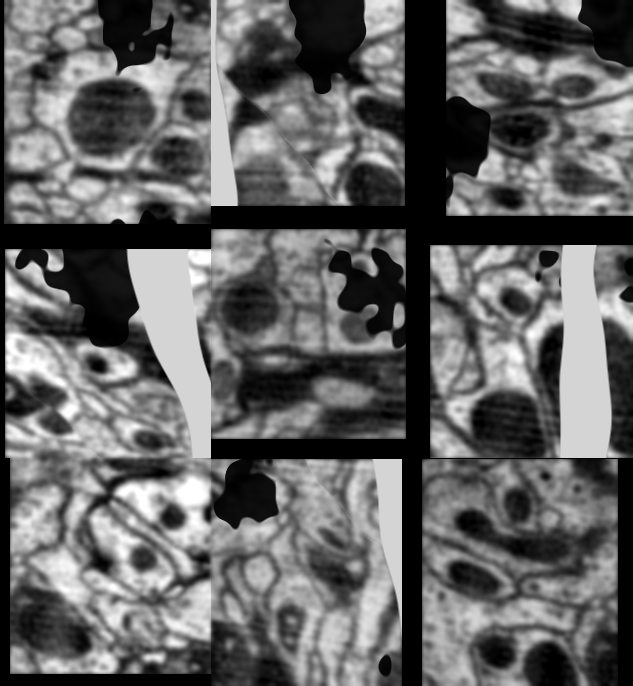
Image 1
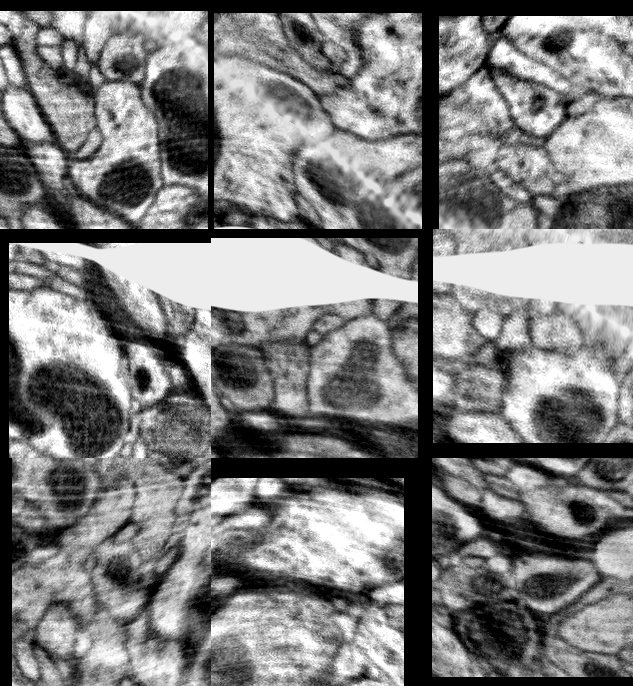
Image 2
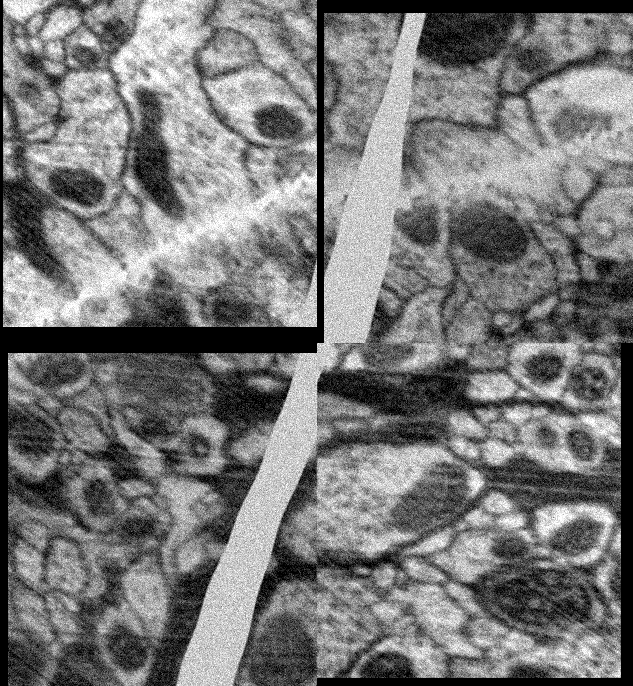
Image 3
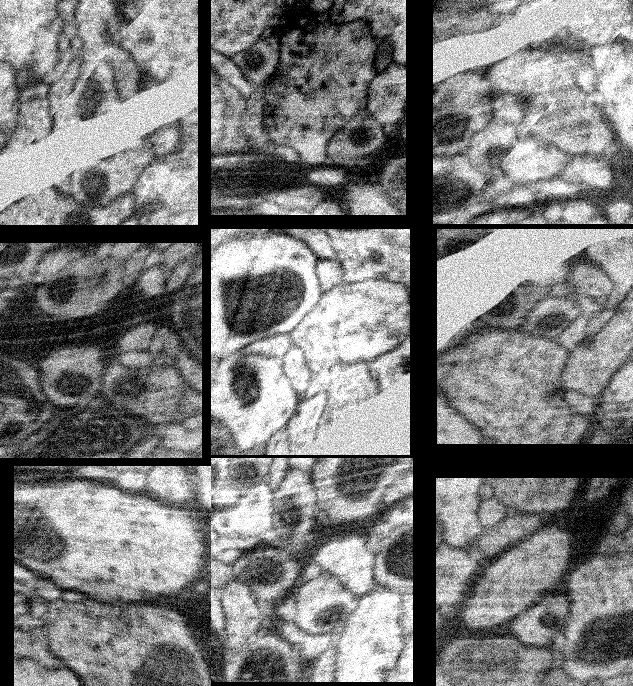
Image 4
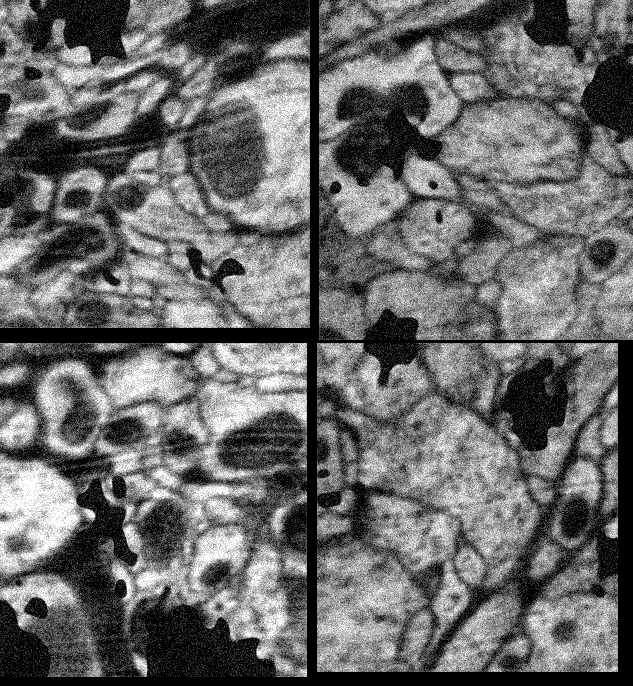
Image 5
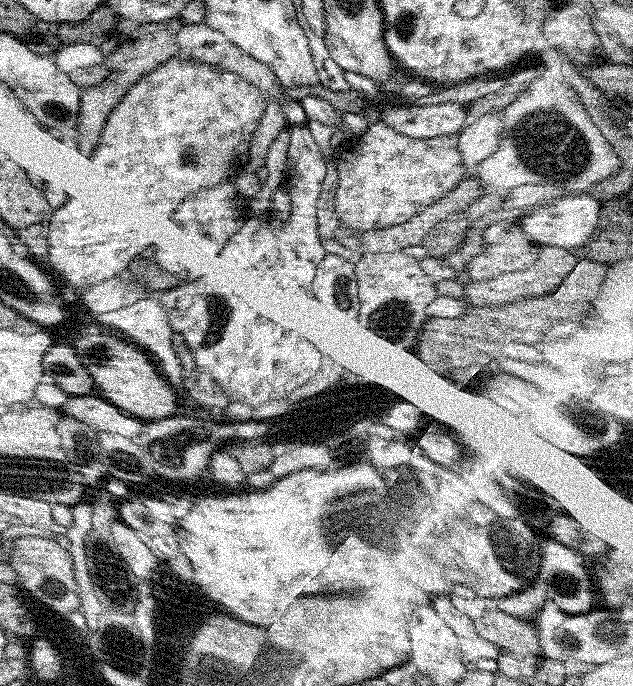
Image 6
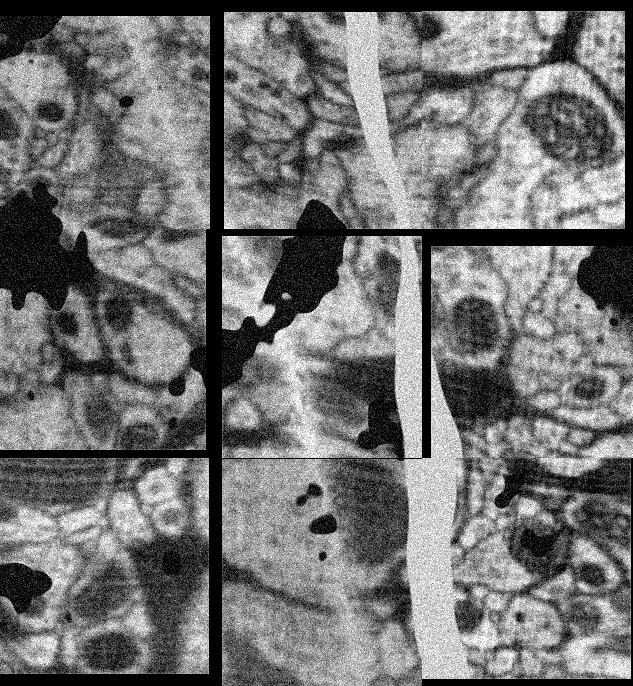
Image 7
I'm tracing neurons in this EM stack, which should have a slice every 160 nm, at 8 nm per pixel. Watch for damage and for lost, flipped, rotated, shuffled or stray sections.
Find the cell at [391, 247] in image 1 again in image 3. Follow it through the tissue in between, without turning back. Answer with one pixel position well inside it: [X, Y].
[467, 333]

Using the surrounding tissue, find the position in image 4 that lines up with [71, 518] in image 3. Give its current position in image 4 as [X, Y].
[314, 558]

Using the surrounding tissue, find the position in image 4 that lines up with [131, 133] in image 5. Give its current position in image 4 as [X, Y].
[114, 310]

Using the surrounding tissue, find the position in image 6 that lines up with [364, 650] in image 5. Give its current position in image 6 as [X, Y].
[225, 355]

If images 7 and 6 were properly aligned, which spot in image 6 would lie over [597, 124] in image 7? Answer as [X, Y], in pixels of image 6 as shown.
[571, 131]

